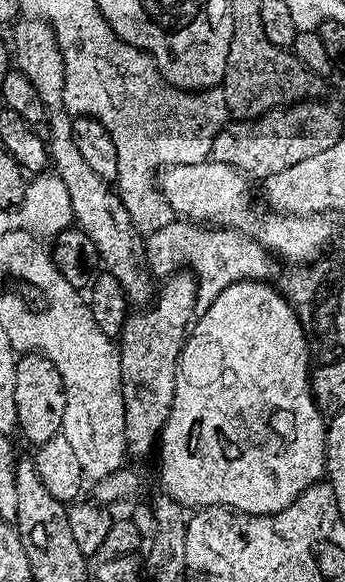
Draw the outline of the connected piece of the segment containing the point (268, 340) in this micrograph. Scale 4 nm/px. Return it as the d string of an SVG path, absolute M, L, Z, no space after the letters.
M241 280L225 288L207 308L201 309L182 346L182 353L178 356L172 410L168 422L164 422L162 427L162 435L156 445L156 457L158 456L158 468L162 471L161 491L187 509L221 506L253 516L270 516L273 512L287 508L304 489L323 479L326 470L326 424L310 392L308 369L311 367L312 348L308 343L308 332L281 291L277 287L269 288L270 286L261 280Z

